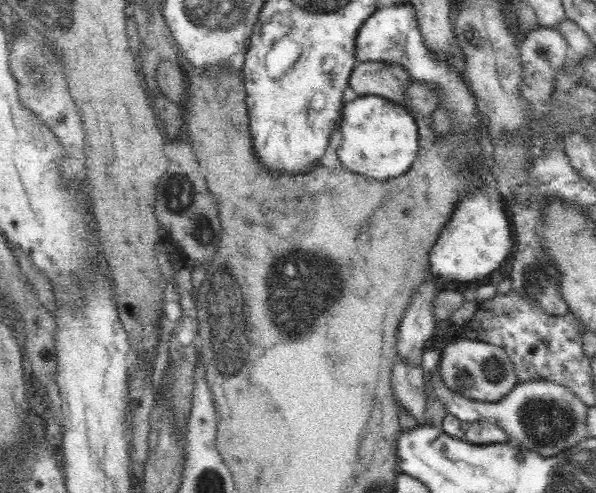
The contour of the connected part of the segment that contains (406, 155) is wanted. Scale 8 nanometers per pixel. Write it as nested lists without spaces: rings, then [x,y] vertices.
[[[365,95],[346,102],[338,136],[342,138],[342,144],[336,150],[340,164],[379,181],[404,175],[420,149],[414,117],[405,107],[379,95]]]

